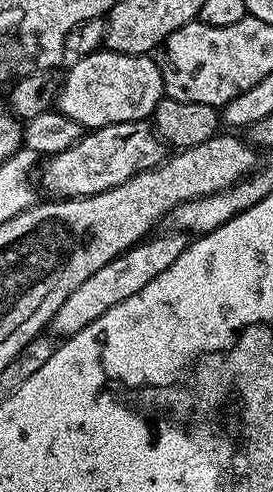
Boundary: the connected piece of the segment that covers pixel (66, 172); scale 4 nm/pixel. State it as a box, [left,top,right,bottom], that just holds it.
[40,120,167,199]

